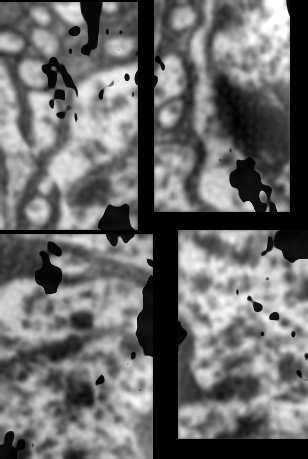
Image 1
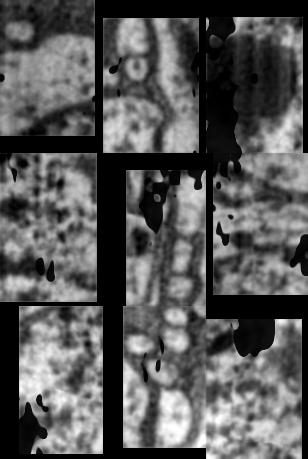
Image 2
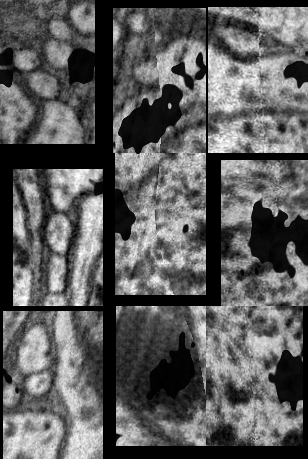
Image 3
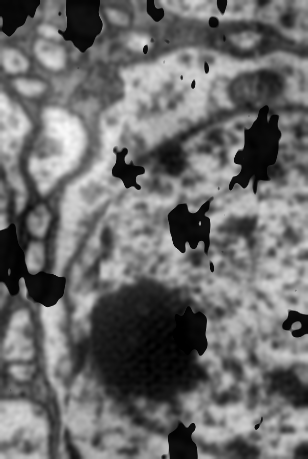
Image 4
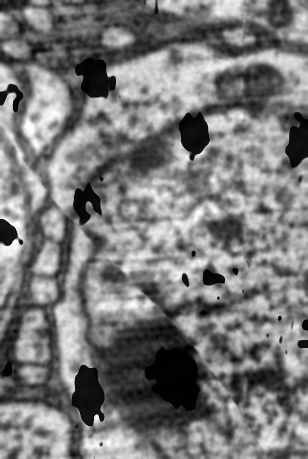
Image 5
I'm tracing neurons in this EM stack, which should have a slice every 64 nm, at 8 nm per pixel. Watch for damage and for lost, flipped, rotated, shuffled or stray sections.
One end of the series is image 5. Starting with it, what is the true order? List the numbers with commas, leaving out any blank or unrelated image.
5, 4, 3, 2, 1

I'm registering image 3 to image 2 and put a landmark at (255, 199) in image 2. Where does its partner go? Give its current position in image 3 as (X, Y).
(260, 52)

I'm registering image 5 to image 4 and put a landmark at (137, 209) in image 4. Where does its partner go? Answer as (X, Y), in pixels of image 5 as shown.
(121, 205)

